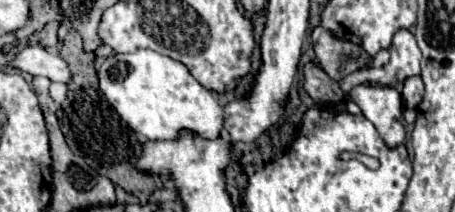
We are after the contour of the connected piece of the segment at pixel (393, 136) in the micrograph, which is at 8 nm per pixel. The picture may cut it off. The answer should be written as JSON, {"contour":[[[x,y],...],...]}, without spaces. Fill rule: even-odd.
{"contour":[[[354,86],[346,100],[352,100],[360,106],[362,114],[374,124],[380,138],[386,142],[386,146],[396,148],[404,144],[406,132],[402,124],[402,98],[396,88],[388,86]]]}

